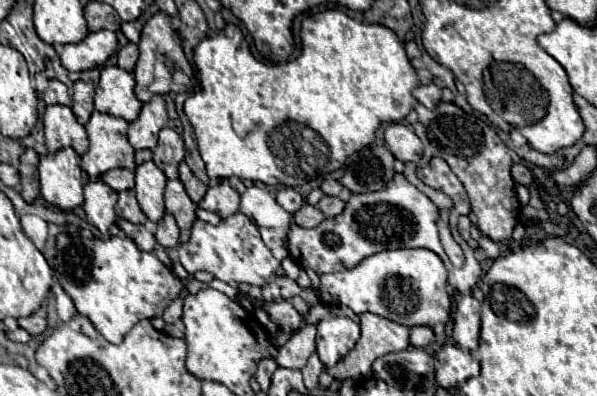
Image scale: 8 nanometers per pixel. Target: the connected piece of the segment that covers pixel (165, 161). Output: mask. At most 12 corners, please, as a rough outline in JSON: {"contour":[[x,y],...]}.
{"contour":[[173,129],[159,133],[153,163],[177,179],[185,157],[183,139]]}

